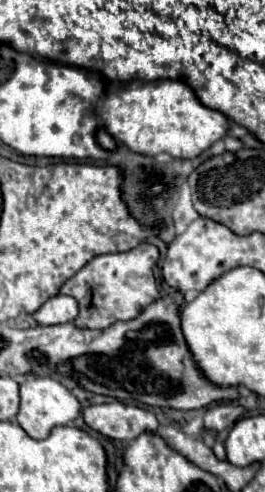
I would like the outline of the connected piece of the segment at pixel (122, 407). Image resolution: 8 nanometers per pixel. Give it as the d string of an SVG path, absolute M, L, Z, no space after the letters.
M123 402L89 406L83 410L83 418L89 428L113 440L133 440L143 432L157 430L153 412Z

